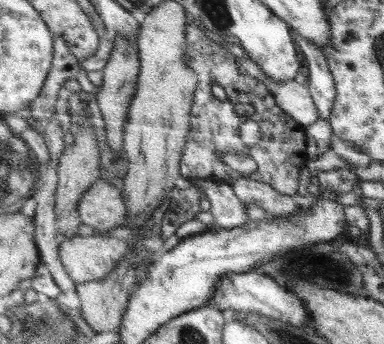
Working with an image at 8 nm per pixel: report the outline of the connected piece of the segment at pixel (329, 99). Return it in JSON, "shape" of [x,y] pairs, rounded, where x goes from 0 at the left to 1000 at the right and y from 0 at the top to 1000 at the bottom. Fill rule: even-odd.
{"shape":[[[776,99],[768,102],[768,116],[781,128],[786,160],[802,180],[805,212],[797,250],[823,302],[831,340],[857,349],[872,299],[870,265],[878,265],[870,259],[870,224],[859,189],[839,140]]]}

